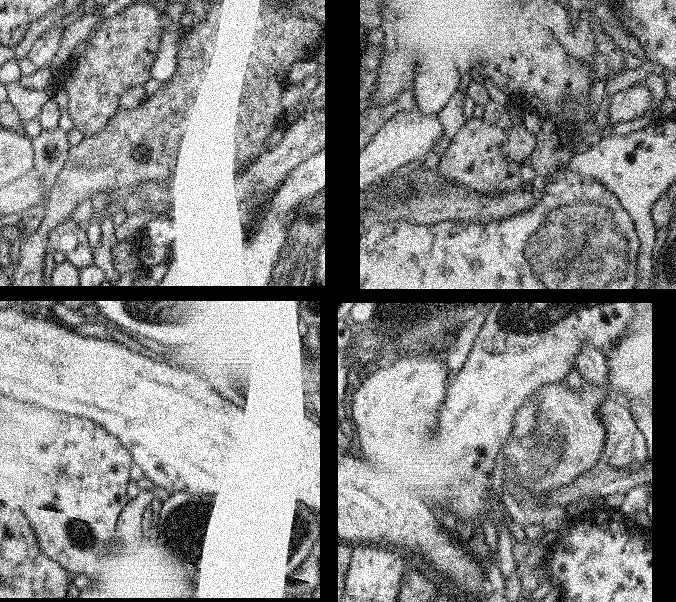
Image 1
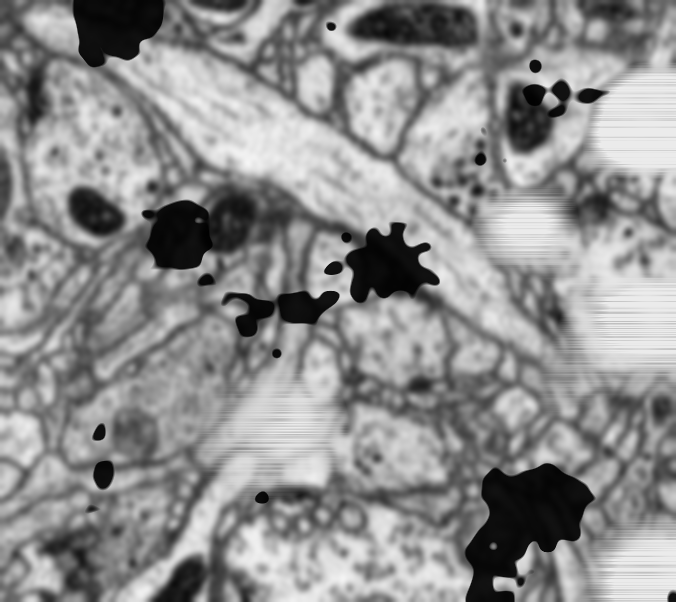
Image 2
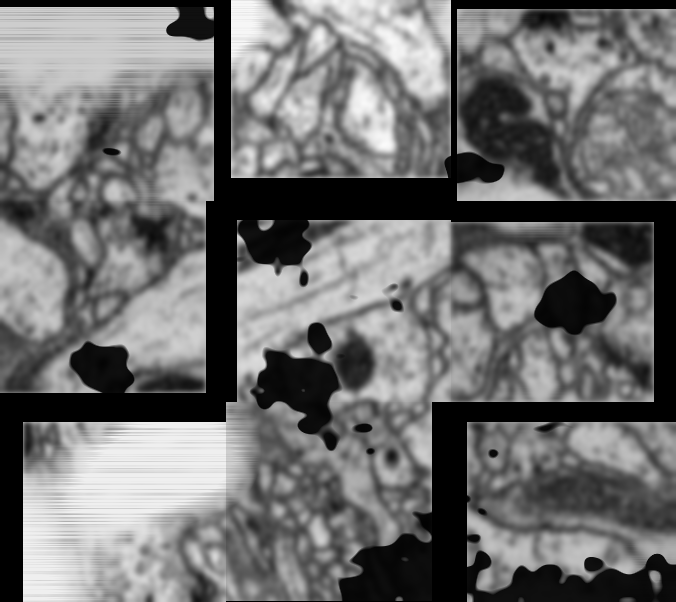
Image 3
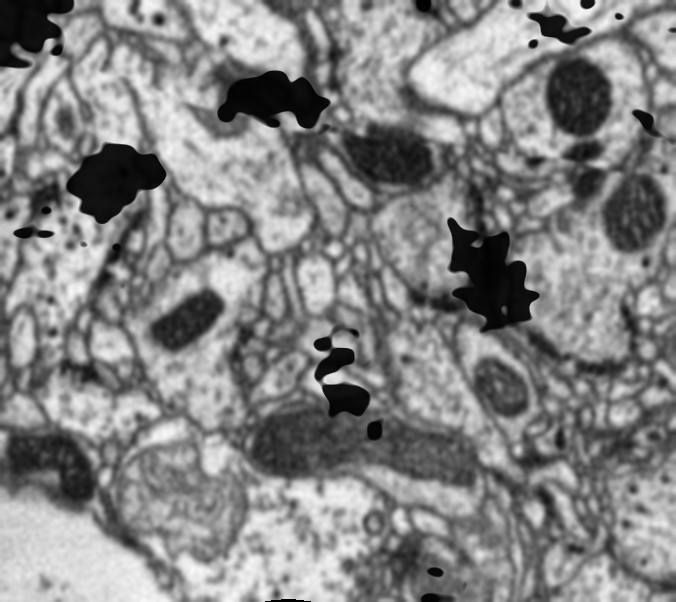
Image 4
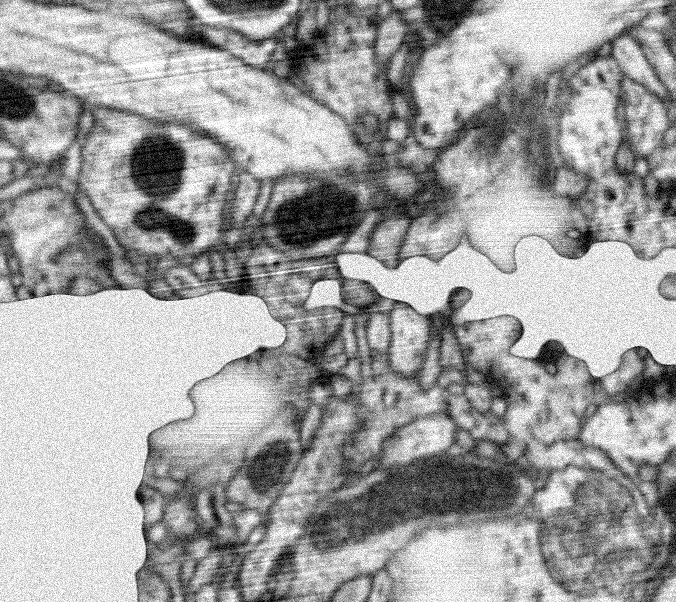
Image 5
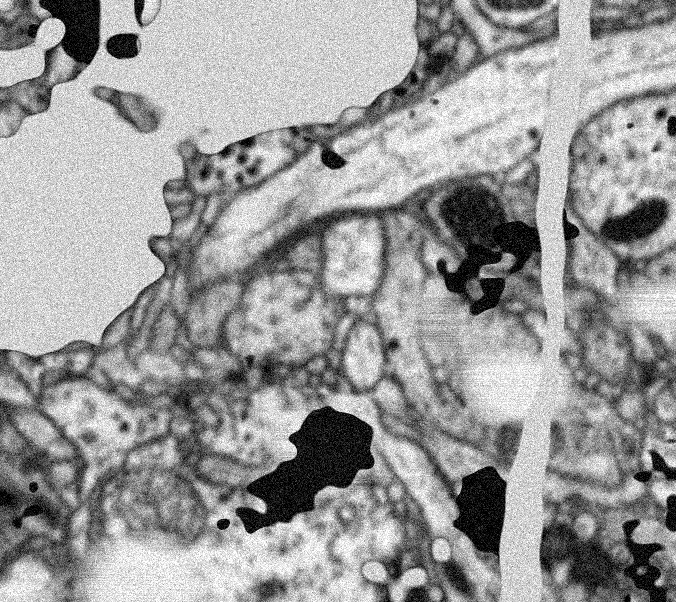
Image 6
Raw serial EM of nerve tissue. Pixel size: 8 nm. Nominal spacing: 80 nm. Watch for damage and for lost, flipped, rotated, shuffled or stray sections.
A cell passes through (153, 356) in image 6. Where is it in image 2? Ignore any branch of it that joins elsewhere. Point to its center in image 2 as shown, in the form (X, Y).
(516, 407)

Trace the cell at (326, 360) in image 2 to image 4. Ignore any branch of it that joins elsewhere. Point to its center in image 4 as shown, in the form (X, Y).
(313, 273)

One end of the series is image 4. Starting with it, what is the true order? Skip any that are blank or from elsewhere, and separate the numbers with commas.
4, 5, 3, 1, 6, 2

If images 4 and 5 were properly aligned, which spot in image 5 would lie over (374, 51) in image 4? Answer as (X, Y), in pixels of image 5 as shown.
(357, 93)

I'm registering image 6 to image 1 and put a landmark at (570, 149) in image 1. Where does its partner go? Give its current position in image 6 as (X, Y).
(171, 408)

